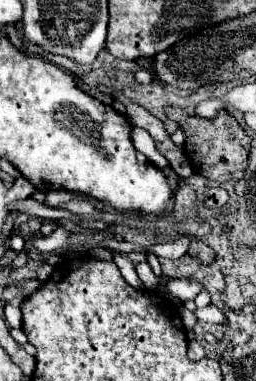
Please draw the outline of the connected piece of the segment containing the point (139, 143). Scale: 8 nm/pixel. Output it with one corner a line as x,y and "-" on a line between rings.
133,126
133,128
131,128
131,142
133,142
135,150
141,152
141,154
145,154
151,164
159,164
161,154
159,154
159,150
155,148
155,140
151,138
151,134
149,134
147,130

